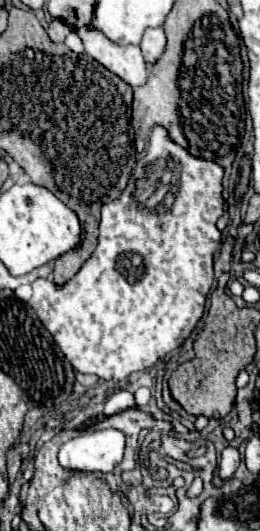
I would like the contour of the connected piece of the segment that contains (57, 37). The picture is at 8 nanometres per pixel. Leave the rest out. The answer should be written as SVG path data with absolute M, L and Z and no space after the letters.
M52 20L46 32L52 42L64 42L64 38L68 36L70 30L72 30L72 28L70 28L66 22L62 22L62 20Z

